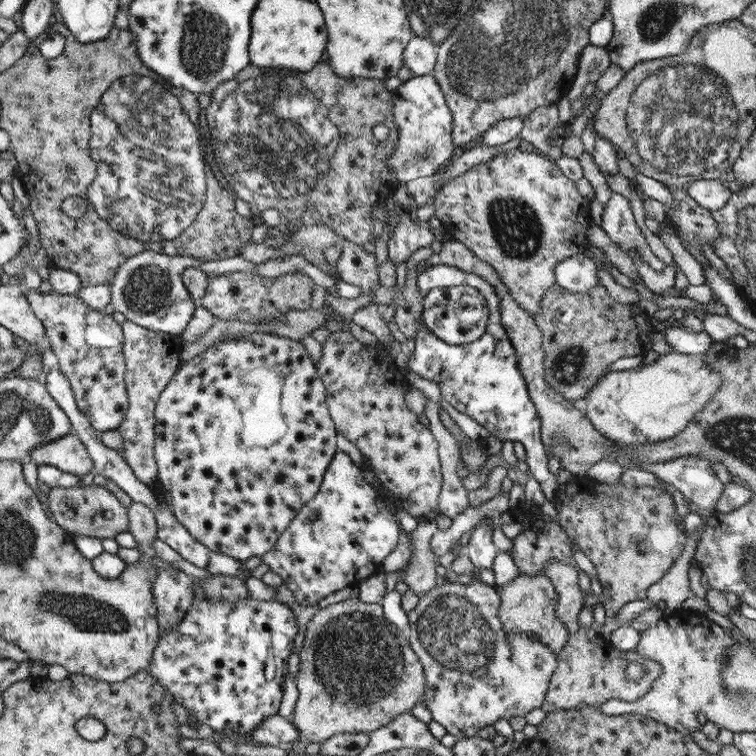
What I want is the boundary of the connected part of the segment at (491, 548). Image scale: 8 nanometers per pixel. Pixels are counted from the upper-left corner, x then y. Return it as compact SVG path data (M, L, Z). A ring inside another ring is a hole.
M481 522L473 528L466 550L476 571L492 568L499 550L492 543L492 527L489 523Z

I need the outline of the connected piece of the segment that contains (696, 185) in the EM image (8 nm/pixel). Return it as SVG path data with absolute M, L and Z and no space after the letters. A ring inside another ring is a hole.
M722 179L694 181L685 188L700 206L709 211L722 209L734 194L729 181Z

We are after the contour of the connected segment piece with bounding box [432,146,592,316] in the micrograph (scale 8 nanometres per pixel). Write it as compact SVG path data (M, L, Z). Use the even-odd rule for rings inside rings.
M521 146L508 151L500 151L492 159L478 163L476 166L470 168L468 172L447 181L443 188L438 191L438 194L436 194L434 203L432 204L434 206L434 216L442 221L442 227L446 230L447 235L465 244L477 258L492 266L492 269L495 270L501 281L507 286L510 296L518 302L520 307L524 307L530 313L530 316L534 316L534 313L540 311L542 297L544 297L548 288L554 285L556 266L562 260L575 255L581 255L587 247L587 231L592 226L590 213L588 212L590 205L591 201L580 195L576 183L562 173L562 170L560 170L560 167L556 165L554 160L547 160L540 156L539 153L522 151Z

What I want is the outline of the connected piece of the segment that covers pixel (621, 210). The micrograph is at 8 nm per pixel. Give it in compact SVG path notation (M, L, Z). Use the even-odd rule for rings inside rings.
M613 192L610 201L603 210L602 221L599 226L626 253L639 250L643 260L654 271L660 271L664 268L664 262L651 252L645 237L636 225L629 198Z

